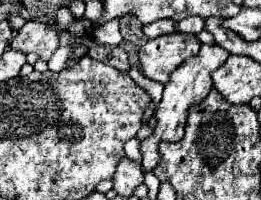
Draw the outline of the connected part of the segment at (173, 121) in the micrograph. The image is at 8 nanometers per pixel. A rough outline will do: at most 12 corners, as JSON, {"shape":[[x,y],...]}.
{"shape":[[215,45],[179,65],[165,83],[157,127],[141,143],[143,167],[159,141],[179,141],[187,109],[213,89],[211,73],[231,53]]}

